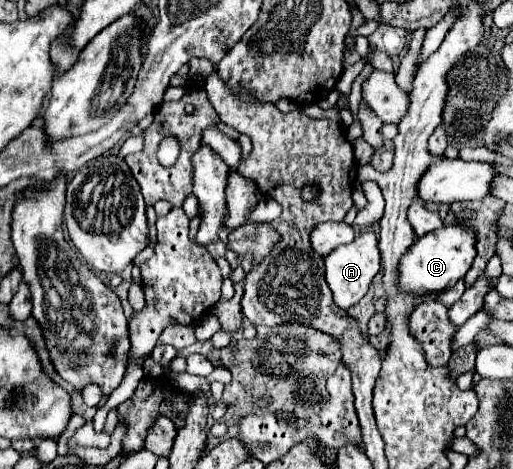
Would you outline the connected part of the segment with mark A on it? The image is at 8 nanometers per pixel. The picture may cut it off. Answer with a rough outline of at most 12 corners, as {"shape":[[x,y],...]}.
{"shape":[[370,230],[326,256],[334,302],[348,310],[380,270]]}

